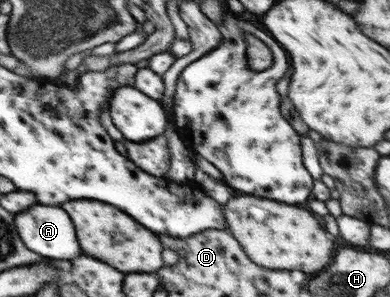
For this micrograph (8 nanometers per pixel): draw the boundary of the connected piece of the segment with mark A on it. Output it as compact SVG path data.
M32 206L29 210L16 215L17 230L21 230L20 238L24 244L33 250L33 253L41 254L45 258L59 260L73 260L81 254L81 246L77 240L75 224L71 216L57 206Z

